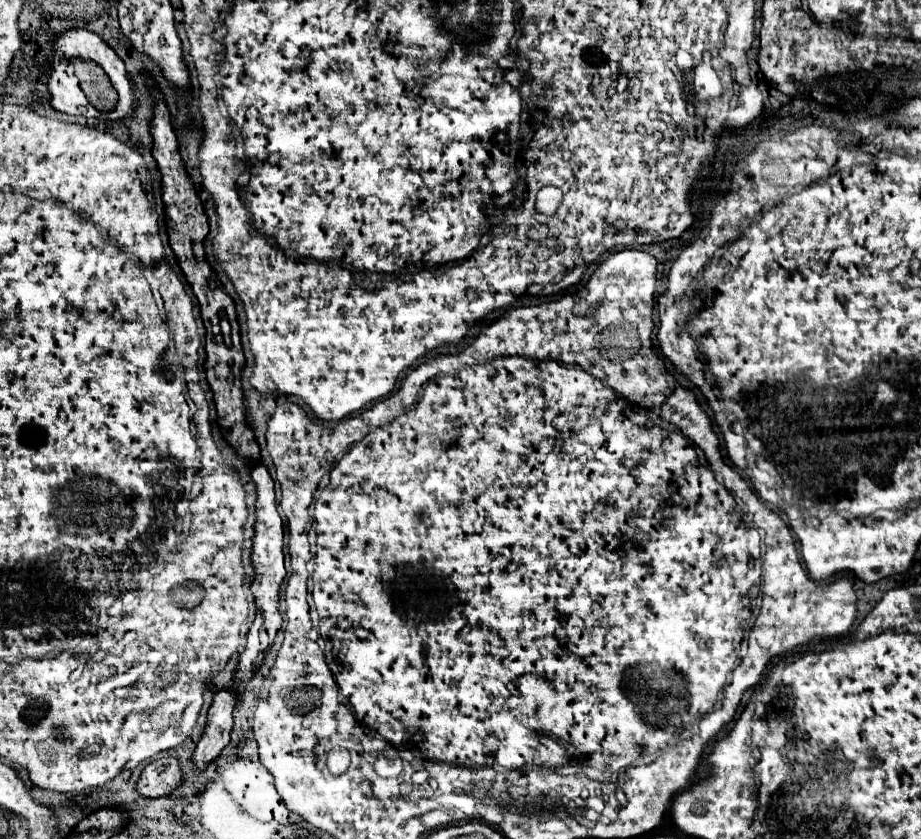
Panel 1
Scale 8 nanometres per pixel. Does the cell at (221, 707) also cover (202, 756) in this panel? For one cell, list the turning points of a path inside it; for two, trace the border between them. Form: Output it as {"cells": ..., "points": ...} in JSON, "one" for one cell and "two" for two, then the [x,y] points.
{"cells":"one","points":[[212,735]]}

